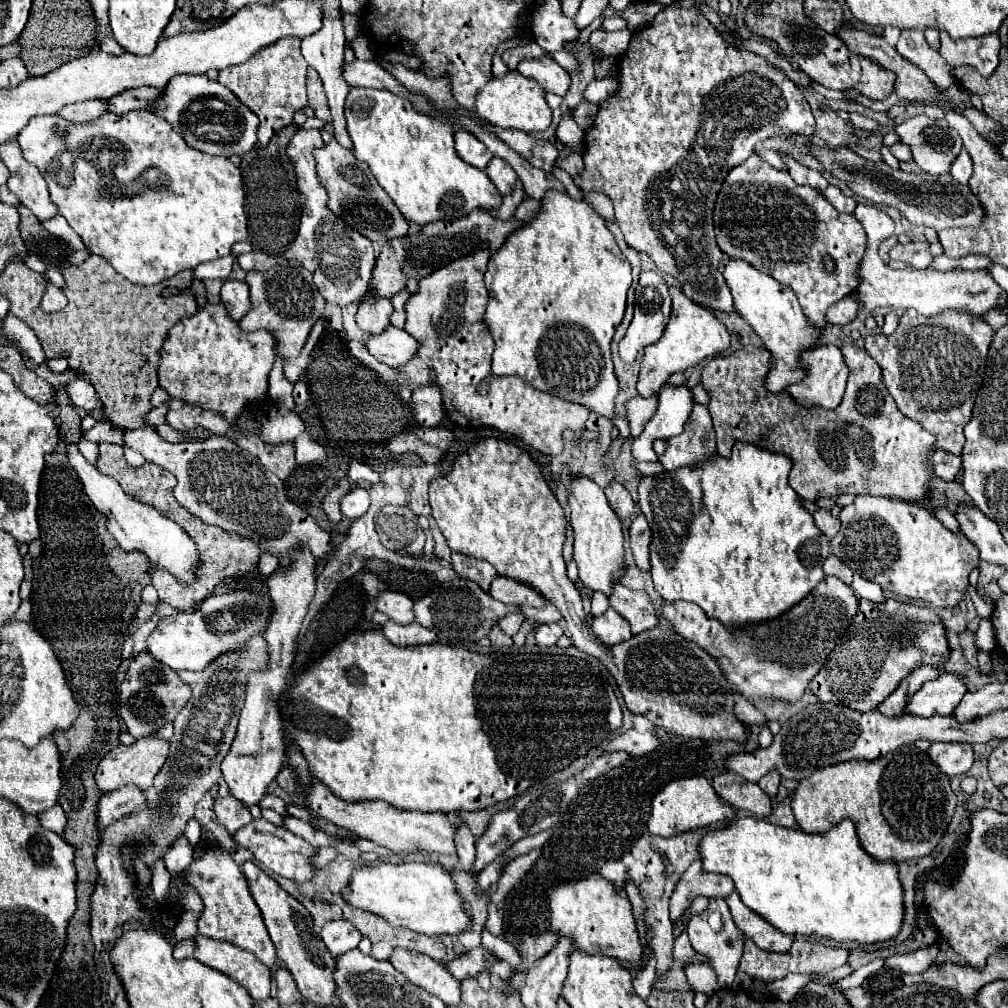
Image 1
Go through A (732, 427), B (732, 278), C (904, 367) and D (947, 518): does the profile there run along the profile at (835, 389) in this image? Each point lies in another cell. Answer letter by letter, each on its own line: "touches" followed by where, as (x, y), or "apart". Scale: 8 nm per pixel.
A: touches (821, 405)
B: touches (802, 365)
C: apart
D: apart

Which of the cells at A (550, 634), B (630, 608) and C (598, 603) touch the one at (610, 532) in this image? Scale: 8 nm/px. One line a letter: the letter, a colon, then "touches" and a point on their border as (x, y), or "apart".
A: apart
B: touches (611, 587)
C: touches (602, 592)

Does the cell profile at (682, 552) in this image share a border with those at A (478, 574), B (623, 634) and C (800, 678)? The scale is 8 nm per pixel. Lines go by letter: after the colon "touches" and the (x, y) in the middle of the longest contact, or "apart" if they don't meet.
A: apart
B: apart
C: touches (748, 622)

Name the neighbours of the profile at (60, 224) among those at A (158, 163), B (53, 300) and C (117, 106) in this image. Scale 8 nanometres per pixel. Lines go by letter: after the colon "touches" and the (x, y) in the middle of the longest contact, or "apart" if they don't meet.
A: touches (72, 229)
B: apart
C: apart

